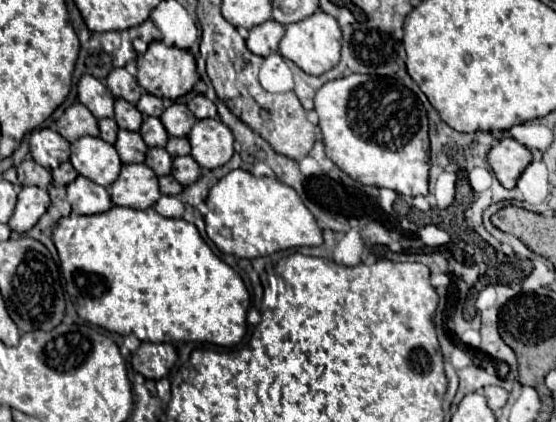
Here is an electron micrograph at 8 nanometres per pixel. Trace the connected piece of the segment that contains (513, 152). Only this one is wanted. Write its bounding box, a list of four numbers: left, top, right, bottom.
[487,137,531,189]

